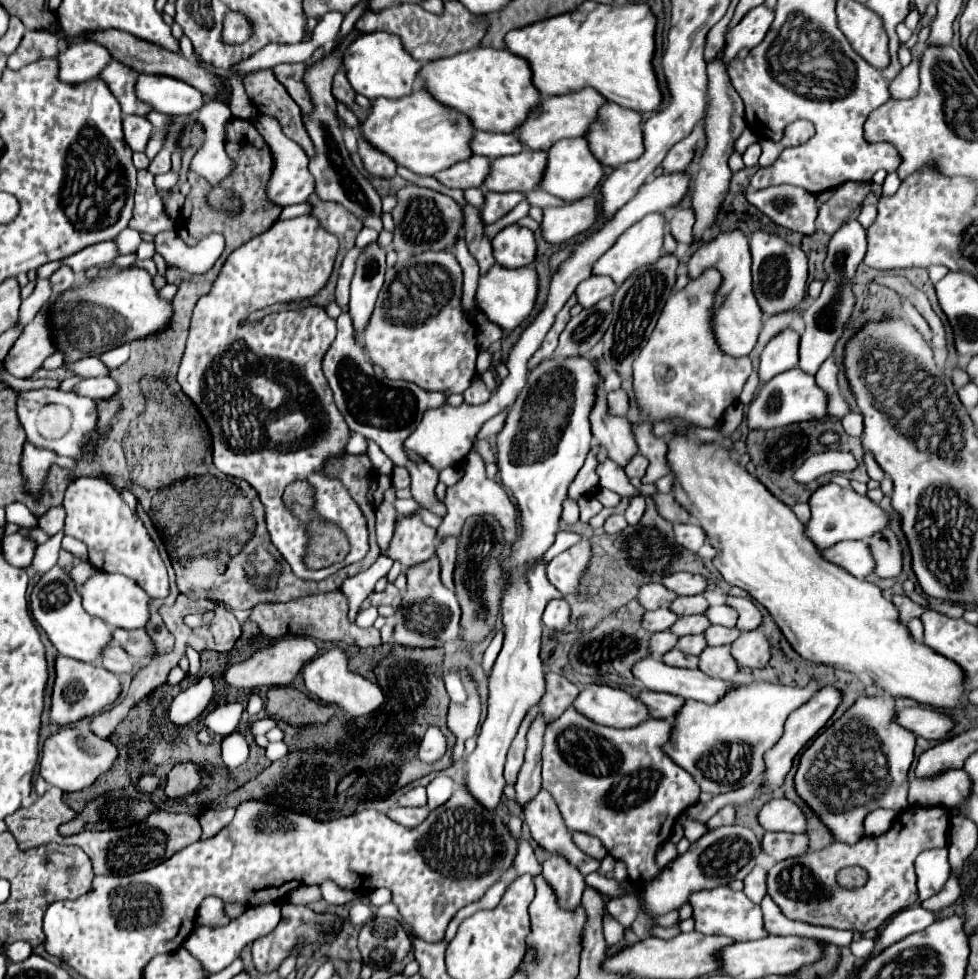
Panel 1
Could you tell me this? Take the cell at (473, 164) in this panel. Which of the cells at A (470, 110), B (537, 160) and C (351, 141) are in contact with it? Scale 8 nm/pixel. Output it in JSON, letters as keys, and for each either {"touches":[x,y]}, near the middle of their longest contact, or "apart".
{"A":"apart","B":{"touches":[488,175]},"C":"apart"}

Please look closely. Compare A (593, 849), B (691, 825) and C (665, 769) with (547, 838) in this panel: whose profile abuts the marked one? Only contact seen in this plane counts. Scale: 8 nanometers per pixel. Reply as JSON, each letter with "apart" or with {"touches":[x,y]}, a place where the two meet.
{"A":{"touches":[583,851]},"B":"apart","C":{"touches":[558,808]}}

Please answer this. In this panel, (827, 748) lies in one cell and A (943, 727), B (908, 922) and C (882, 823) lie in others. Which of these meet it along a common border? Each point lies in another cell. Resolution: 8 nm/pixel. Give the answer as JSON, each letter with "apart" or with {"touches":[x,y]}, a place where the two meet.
{"A":{"touches":[902,725]},"B":"apart","C":{"touches":[872,811]}}

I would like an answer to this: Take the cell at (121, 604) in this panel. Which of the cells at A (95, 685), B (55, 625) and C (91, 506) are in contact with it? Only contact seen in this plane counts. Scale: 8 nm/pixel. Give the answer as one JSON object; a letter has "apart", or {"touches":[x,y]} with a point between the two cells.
{"A":"apart","B":{"touches":[89,613]},"C":{"touches":[130,578]}}

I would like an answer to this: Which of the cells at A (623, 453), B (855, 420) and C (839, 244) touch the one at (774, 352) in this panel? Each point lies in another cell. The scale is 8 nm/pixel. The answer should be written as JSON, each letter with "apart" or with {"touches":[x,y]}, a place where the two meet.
{"A":"apart","B":"apart","C":{"touches":[798,350]}}

